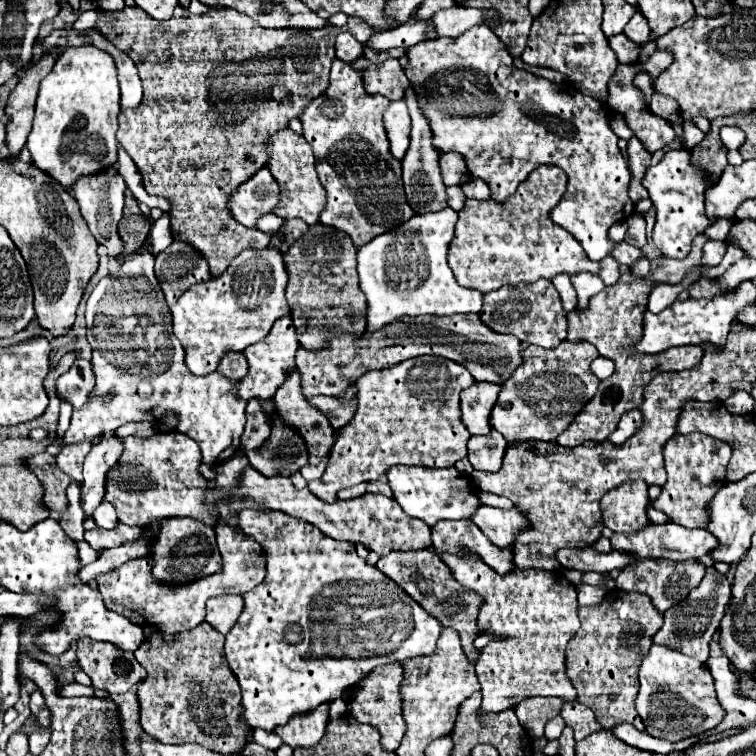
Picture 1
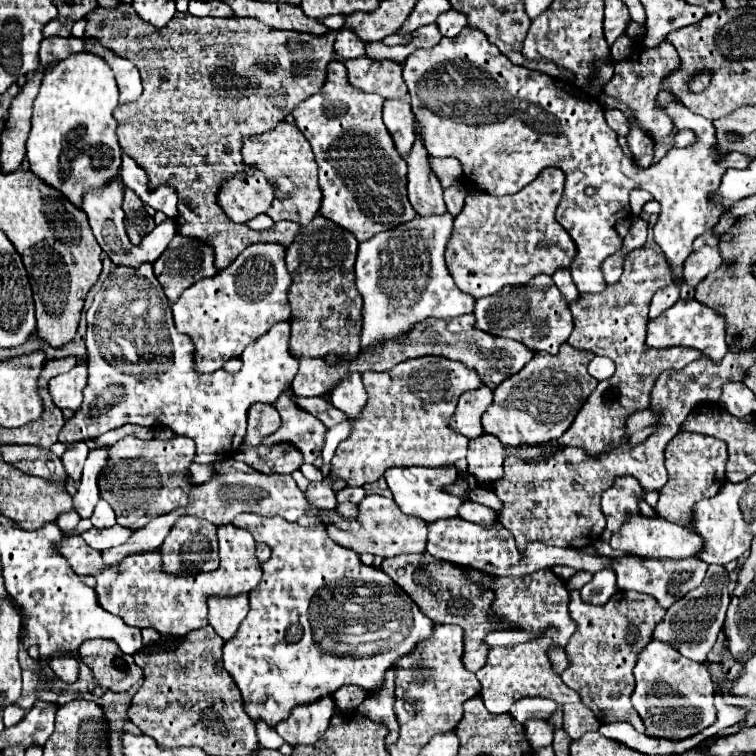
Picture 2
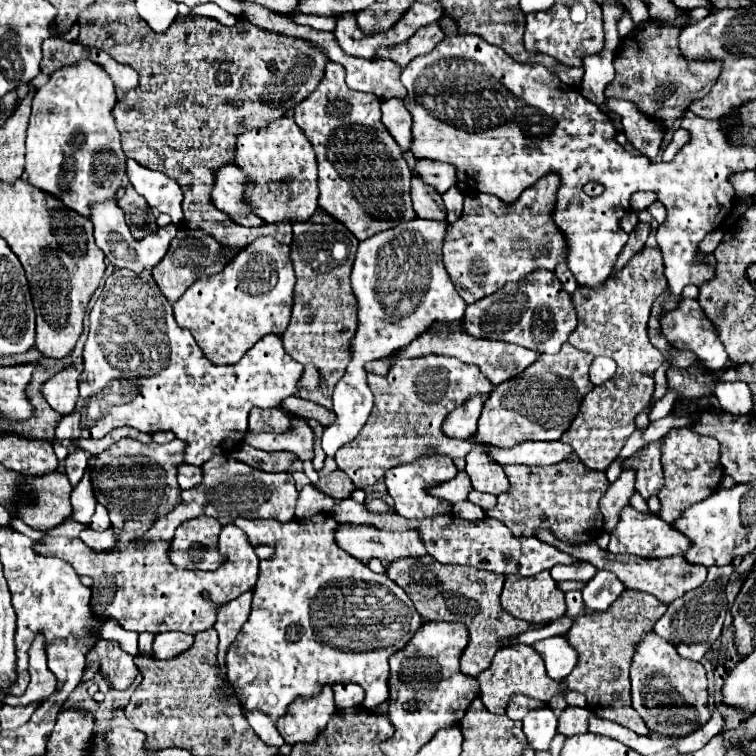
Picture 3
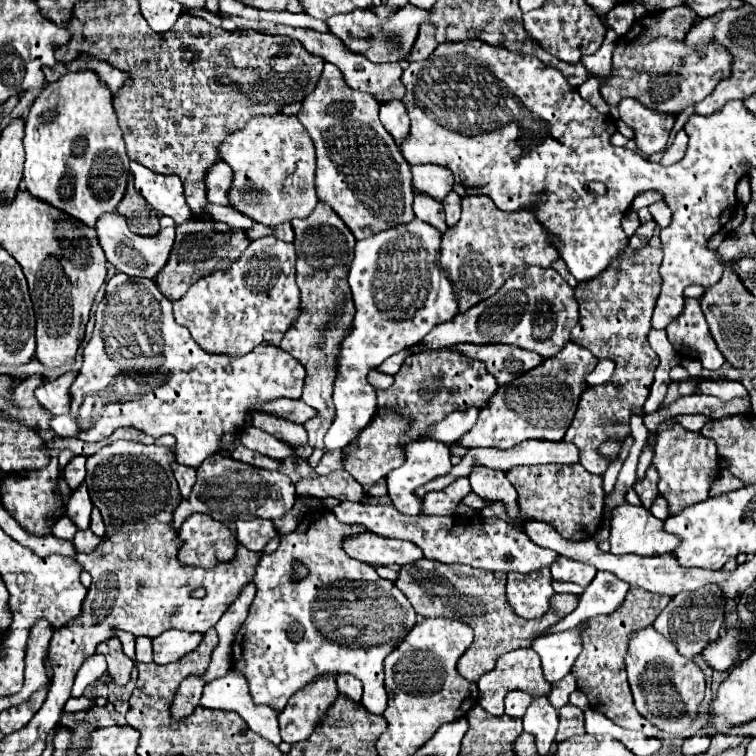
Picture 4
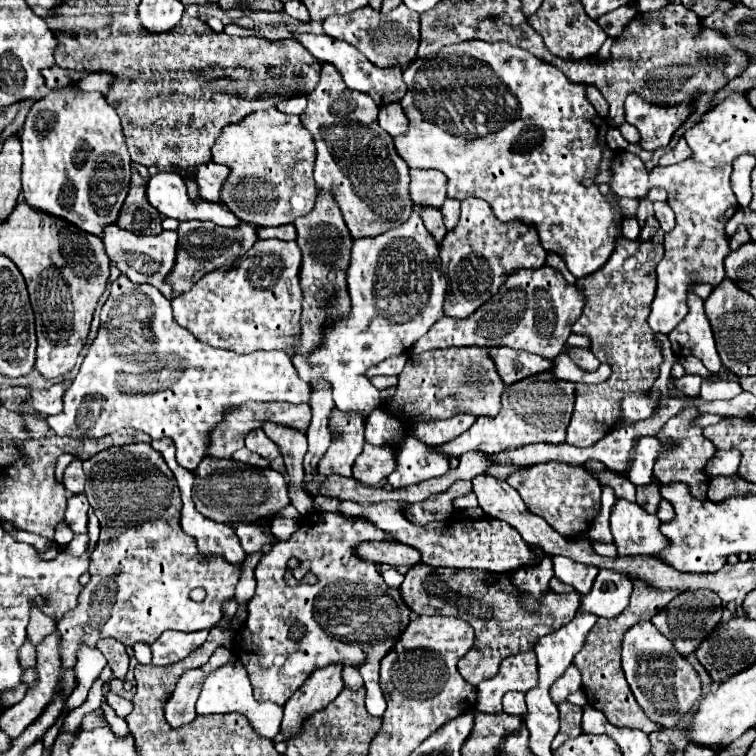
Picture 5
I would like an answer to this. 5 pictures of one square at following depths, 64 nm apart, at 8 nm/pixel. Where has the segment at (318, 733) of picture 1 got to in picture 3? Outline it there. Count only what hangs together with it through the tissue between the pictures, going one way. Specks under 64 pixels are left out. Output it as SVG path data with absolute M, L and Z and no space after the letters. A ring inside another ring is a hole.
M324 688L324 692L312 700L296 700L276 722L276 728L288 744L314 742L334 712L334 692L332 688Z

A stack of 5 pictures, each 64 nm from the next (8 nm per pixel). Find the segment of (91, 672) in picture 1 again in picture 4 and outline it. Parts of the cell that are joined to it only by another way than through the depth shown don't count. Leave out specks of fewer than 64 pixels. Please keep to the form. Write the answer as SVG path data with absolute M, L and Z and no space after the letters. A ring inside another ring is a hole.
M110 638L106 642L100 642L96 648L96 654L102 654L108 662L108 676L112 678L114 684L118 686L126 686L130 682L130 674L134 668L134 660L130 660L122 648L120 648L120 640Z

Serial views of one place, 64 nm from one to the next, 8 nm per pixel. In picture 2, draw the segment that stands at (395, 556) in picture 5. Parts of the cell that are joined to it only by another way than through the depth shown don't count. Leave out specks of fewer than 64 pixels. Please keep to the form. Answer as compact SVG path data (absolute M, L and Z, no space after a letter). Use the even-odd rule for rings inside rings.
M368 494L358 504L358 516L356 518L344 518L336 510L316 510L314 516L322 522L322 526L326 528L328 536L334 542L344 544L346 548L354 548L358 554L368 552L368 554L374 554L374 556L390 558L390 556L398 556L398 554L404 554L404 552L414 552L414 550L426 552L428 524L424 524L424 520L420 520L420 518L406 516L394 500L378 496L378 494Z

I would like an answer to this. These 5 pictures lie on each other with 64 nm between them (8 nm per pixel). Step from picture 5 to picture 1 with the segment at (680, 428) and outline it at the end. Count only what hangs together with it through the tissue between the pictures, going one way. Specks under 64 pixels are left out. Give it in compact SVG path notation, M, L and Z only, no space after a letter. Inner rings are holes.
M674 434L664 446L664 460L668 480L662 486L662 494L652 506L664 512L672 522L686 528L704 528L710 522L710 502L718 490L726 484L726 466L732 448L706 434Z

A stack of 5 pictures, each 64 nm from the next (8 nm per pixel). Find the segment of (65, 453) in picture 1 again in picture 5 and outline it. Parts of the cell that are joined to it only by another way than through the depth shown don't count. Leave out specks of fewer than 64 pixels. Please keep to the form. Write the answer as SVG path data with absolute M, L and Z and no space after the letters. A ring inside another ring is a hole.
M74 458L74 460L70 462L70 466L66 468L66 472L64 472L62 484L64 484L64 488L66 488L70 494L80 494L80 492L84 490L84 482L86 482L86 478L84 478L82 460Z

